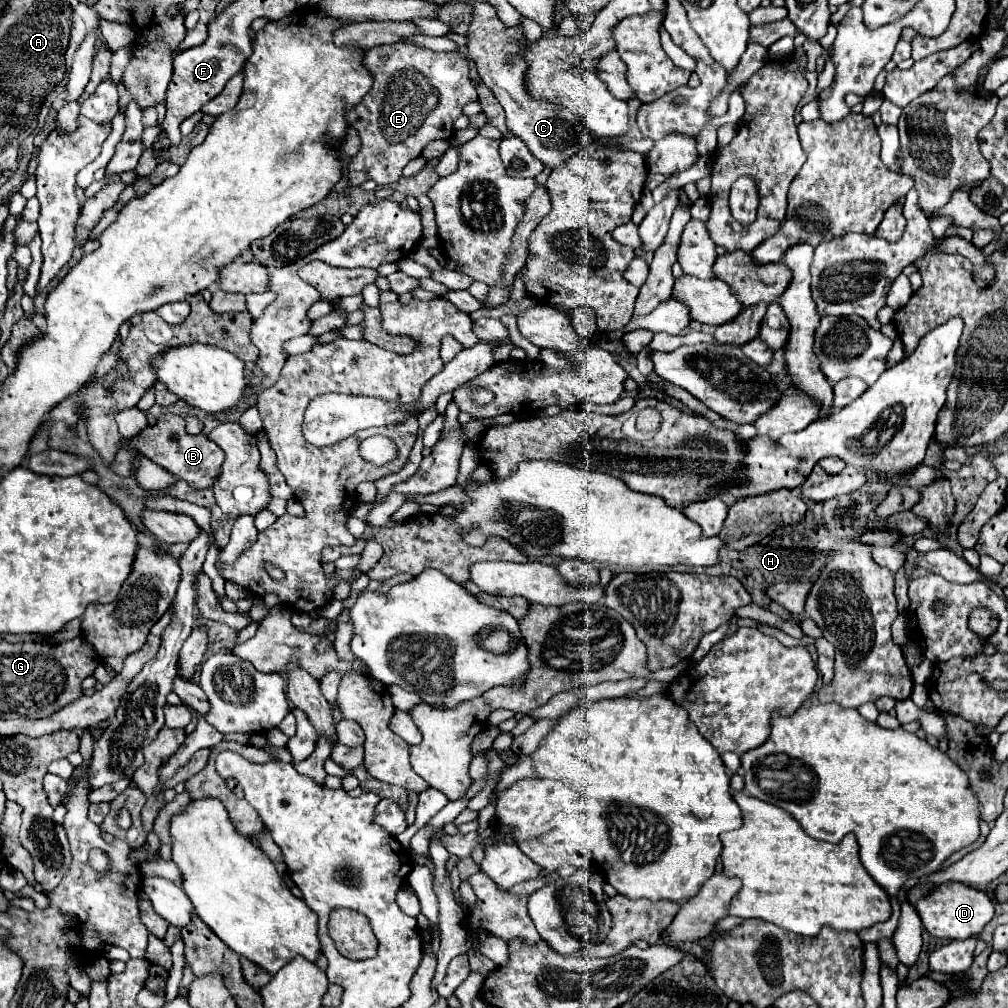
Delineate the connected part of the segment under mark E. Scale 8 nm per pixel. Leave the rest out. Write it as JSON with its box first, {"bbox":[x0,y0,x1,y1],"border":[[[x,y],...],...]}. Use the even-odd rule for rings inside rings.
{"bbox":[346,44,476,186],"border":[[[410,44],[374,46],[364,54],[364,68],[374,76],[374,84],[364,100],[346,110],[346,120],[358,130],[362,146],[348,164],[350,186],[366,180],[392,184],[402,176],[404,166],[422,156],[426,144],[454,136],[454,122],[462,108],[476,98],[468,78],[468,60],[460,52],[432,52]]]}

